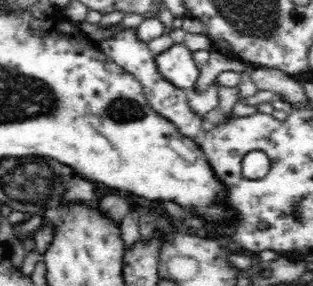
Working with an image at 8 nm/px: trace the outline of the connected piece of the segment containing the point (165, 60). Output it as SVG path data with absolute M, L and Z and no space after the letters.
M174 43L154 56L158 71L164 78L190 93L193 93L201 72L193 60L192 52L183 43Z

